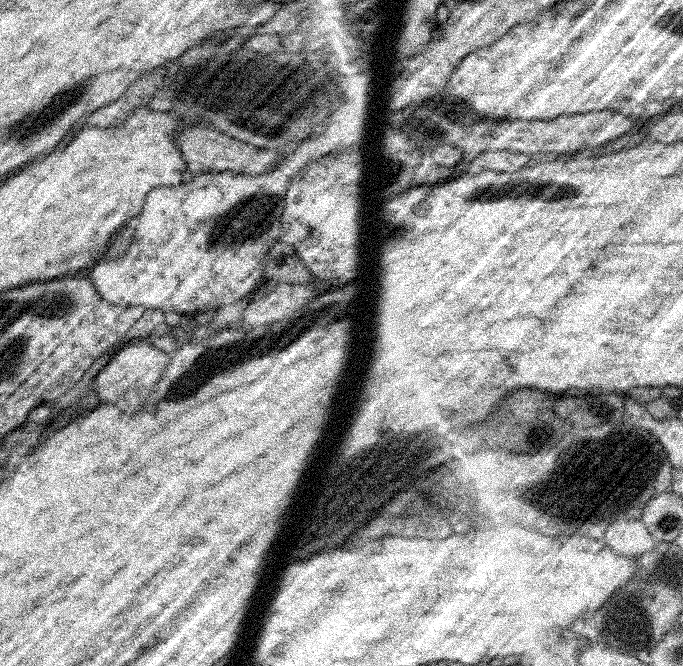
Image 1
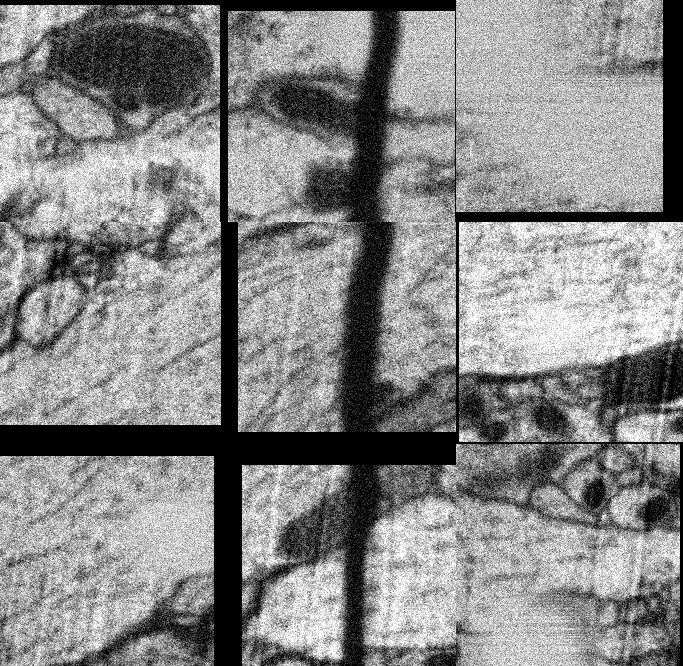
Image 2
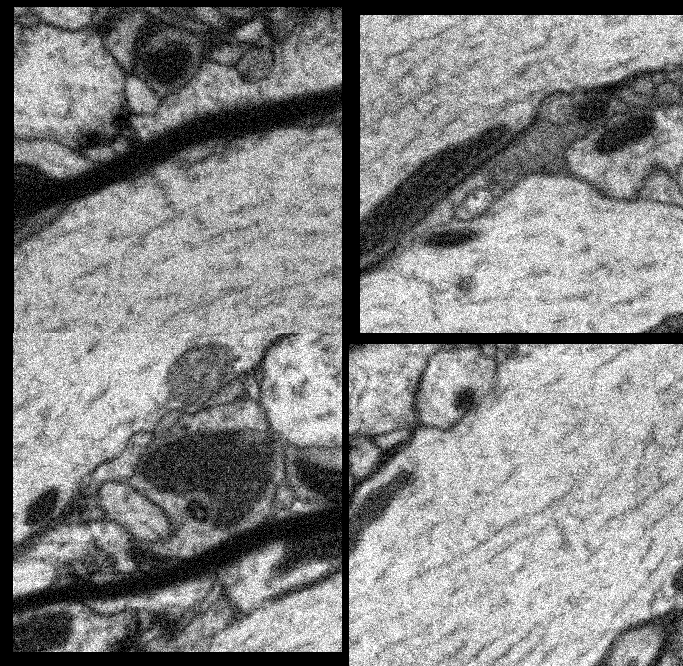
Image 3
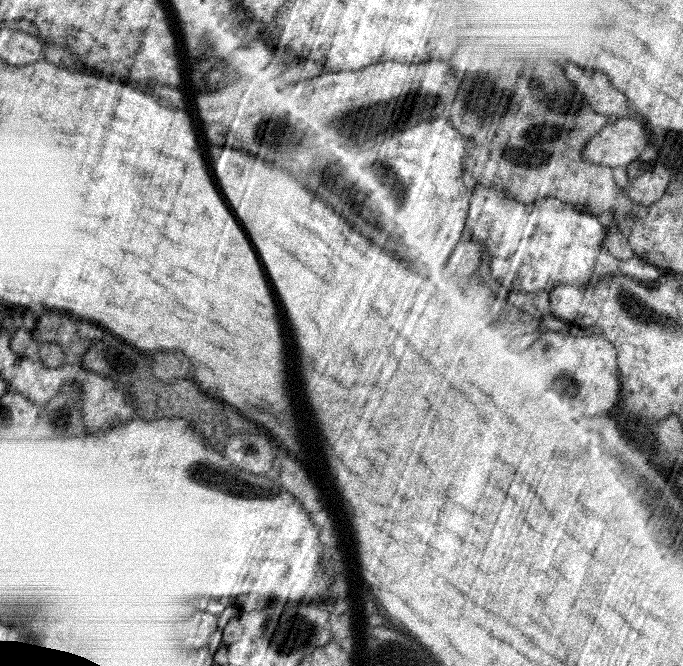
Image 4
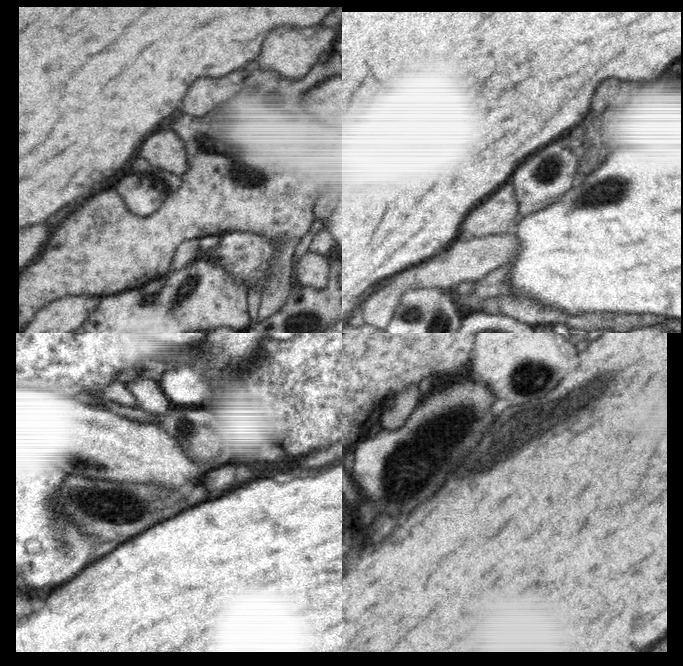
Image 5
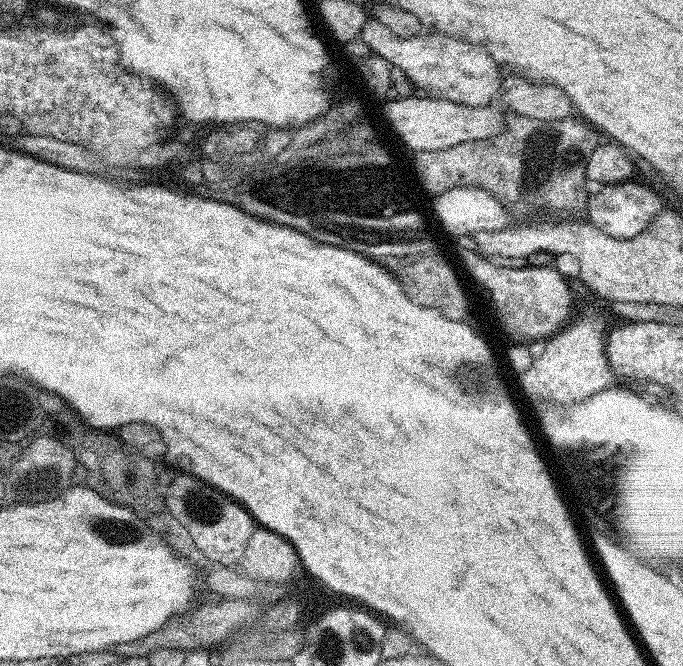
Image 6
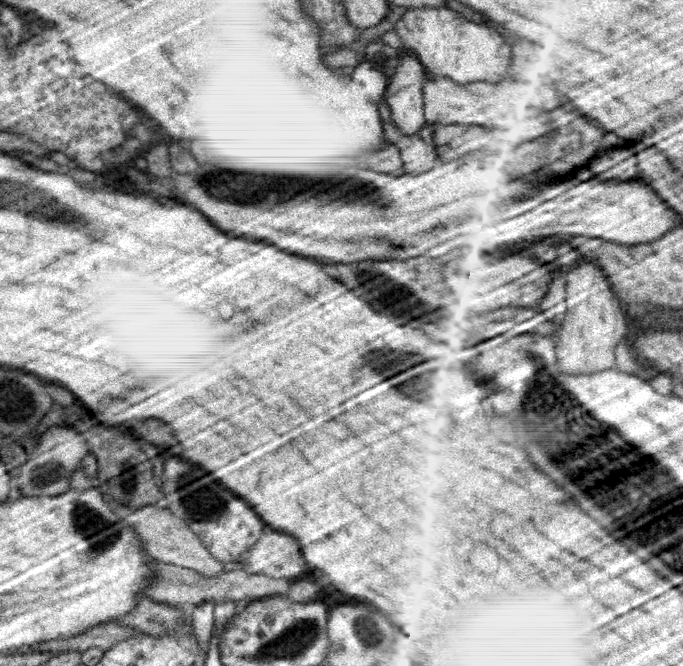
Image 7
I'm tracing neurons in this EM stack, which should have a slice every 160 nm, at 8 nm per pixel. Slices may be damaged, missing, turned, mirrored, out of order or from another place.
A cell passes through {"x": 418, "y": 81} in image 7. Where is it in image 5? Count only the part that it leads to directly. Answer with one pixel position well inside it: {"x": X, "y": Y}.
{"x": 35, "y": 546}

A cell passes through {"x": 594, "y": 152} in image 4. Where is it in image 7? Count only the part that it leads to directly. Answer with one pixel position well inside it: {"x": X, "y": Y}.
{"x": 610, "y": 165}

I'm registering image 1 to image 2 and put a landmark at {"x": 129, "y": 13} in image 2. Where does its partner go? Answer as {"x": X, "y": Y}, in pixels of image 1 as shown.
{"x": 245, "y": 44}

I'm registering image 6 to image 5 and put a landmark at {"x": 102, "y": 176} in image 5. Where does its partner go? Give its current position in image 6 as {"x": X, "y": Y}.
{"x": 666, "y": 186}

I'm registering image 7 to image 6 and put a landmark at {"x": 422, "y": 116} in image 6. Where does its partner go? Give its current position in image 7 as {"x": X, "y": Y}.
{"x": 438, "y": 92}

